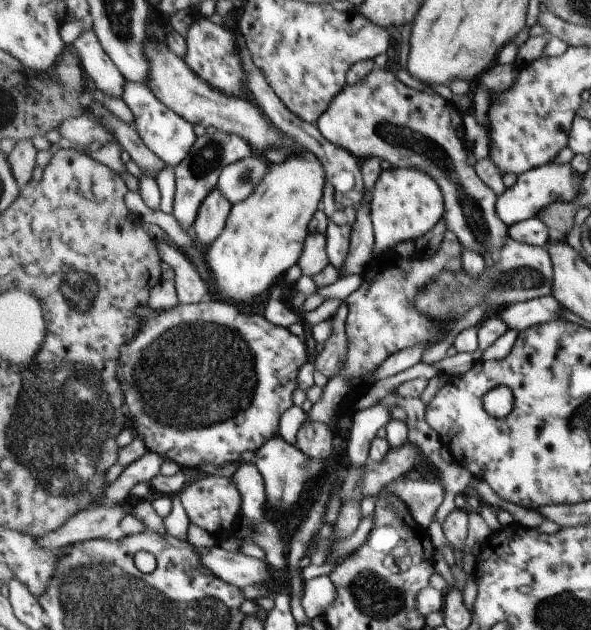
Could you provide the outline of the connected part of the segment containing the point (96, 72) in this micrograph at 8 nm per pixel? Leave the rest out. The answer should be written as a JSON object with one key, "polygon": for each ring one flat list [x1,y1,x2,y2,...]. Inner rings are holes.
{"polygon":[[93,28,84,31,72,45,79,54,83,70,96,87,106,91,106,95,122,97,126,78,104,51,96,31]]}

